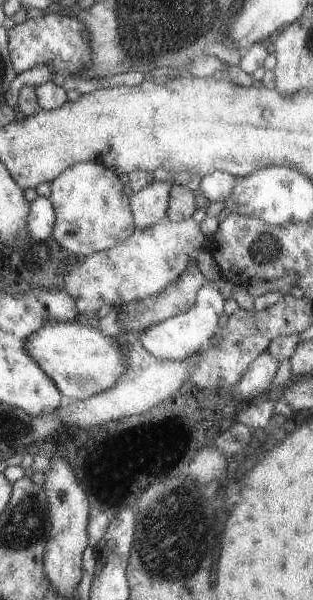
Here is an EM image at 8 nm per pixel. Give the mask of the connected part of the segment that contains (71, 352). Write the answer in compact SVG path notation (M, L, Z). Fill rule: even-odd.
M76 321L54 322L39 327L39 331L31 333L23 341L23 347L37 367L55 384L60 395L76 401L93 397L115 385L117 377L125 373L129 363L115 345L115 337L104 336L91 324L80 325Z

